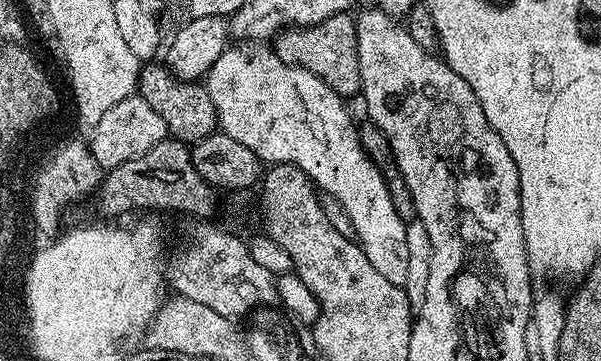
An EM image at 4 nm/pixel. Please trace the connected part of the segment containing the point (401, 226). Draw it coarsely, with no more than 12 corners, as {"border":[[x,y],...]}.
{"border":[[229,46],[206,86],[219,130],[293,163],[403,287],[408,223],[326,81]]}

